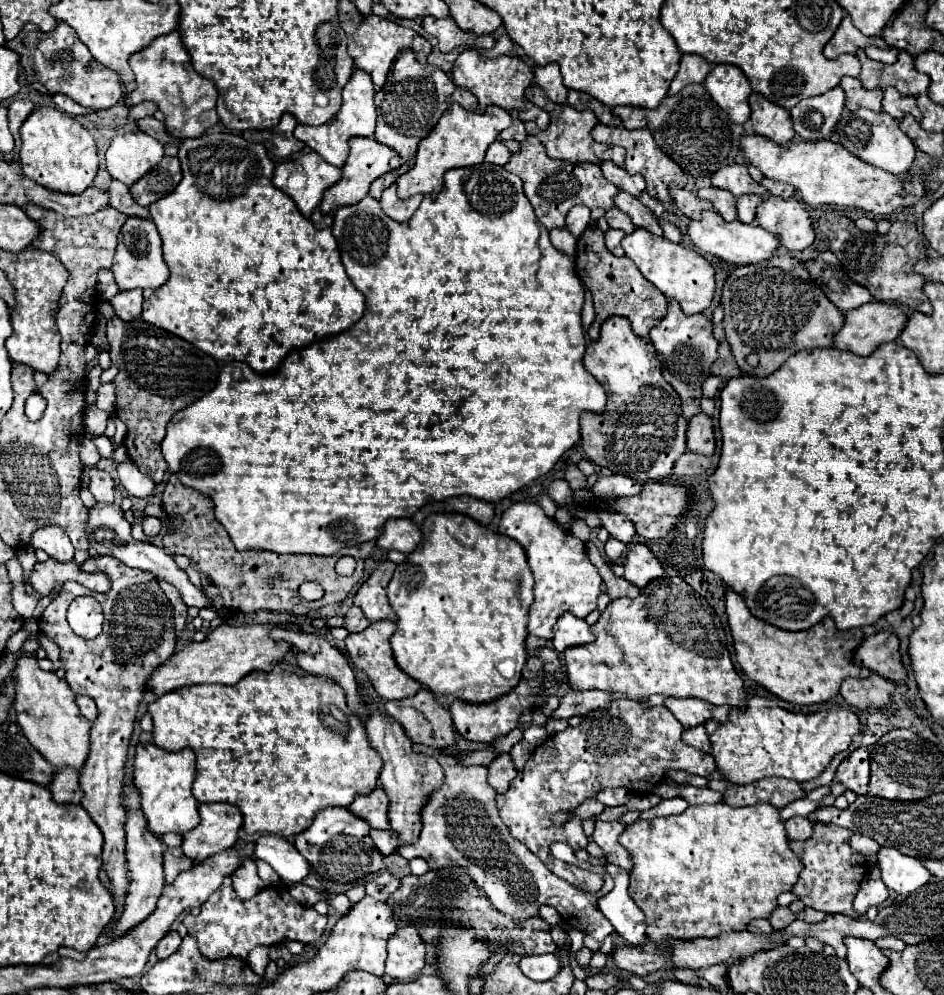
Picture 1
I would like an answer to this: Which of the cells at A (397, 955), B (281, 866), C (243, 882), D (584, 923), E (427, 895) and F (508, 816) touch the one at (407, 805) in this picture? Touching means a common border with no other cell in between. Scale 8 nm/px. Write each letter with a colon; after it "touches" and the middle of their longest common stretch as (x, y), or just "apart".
A: apart
B: apart
C: apart
D: touches (430, 796)
E: apart
F: apart

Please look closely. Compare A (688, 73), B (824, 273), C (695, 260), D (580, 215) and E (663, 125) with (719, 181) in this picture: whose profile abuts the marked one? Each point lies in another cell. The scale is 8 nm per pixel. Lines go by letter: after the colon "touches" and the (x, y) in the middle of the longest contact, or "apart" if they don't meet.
A: apart
B: apart
C: apart
D: apart
E: touches (716, 170)

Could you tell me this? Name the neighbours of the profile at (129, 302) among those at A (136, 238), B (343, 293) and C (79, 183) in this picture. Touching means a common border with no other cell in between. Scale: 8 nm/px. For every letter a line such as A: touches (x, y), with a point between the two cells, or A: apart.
A: touches (132, 288)
B: touches (142, 308)
C: apart

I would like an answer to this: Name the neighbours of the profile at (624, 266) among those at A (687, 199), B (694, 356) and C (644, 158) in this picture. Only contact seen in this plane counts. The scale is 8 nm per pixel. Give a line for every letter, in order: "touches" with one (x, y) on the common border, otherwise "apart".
A: apart
B: touches (660, 320)
C: apart

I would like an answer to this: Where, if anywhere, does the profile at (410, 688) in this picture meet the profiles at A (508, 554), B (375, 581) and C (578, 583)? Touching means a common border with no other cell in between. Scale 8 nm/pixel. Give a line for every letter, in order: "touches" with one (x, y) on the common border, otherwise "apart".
A: touches (397, 663)
B: touches (384, 619)
C: apart

